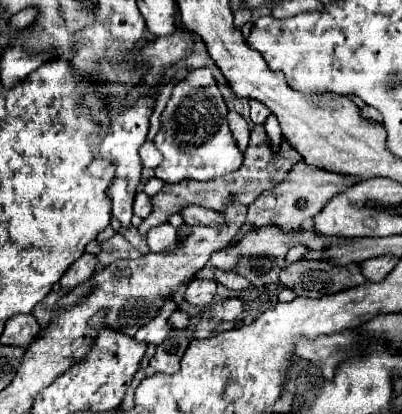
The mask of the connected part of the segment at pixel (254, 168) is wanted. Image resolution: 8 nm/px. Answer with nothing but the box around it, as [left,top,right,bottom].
[139,124,301,236]

